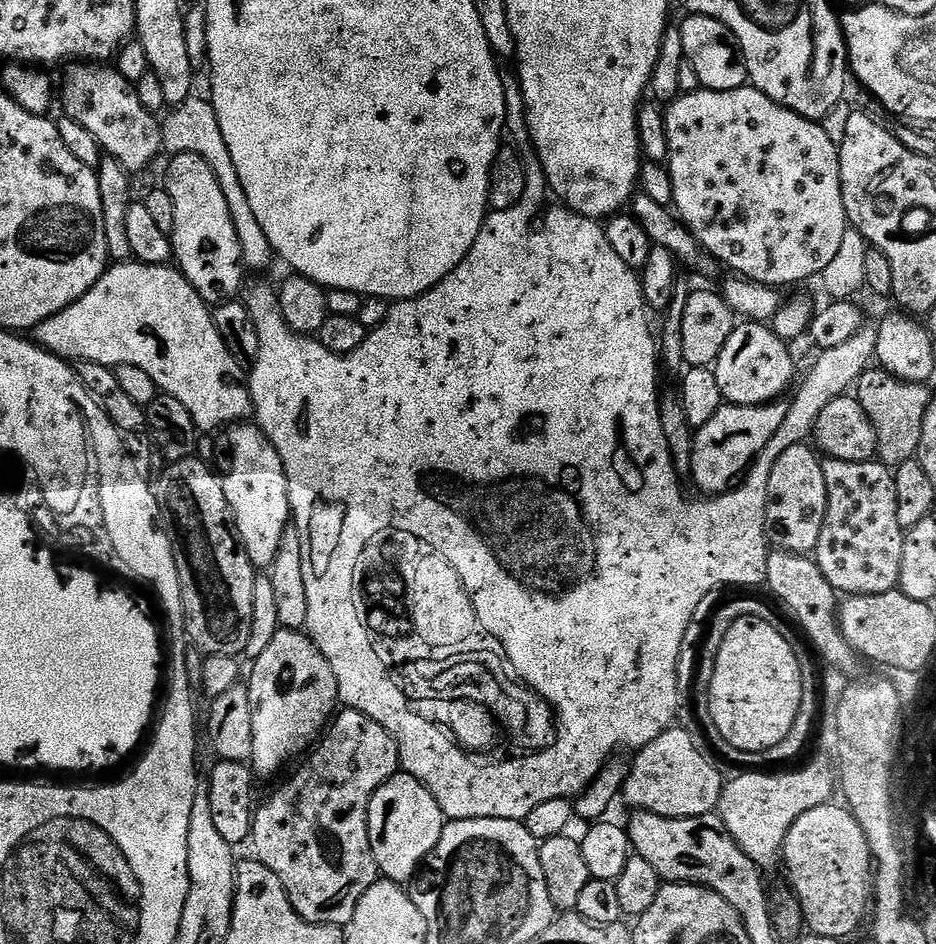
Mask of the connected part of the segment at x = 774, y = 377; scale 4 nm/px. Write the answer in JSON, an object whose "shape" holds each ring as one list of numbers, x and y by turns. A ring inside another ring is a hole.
{"shape":[[759,321,739,323,717,358,713,372,725,403,750,406,773,403,793,385,794,360,789,345,773,334,769,325]]}

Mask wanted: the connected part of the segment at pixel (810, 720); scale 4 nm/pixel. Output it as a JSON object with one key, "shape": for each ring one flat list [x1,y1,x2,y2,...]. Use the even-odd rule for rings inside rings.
{"shape":[[732,600,729,604,724,602,715,609,707,621,706,631,699,646,699,659,696,661,694,687,690,692,691,698,696,699,696,720,700,723,700,728,704,731,705,738,730,763,741,764,739,767,744,770,760,770,765,766,787,765,784,764,787,760,794,759,807,746,808,739,812,736,812,727,816,724,815,692,816,687,820,684,820,672,816,669,818,657,812,645,808,643,807,636,800,631,799,627,791,619,788,620,783,620,770,605,763,604,760,600],[751,615,762,618,762,622,770,622,780,630,782,638,786,638,786,642,790,642,790,650,794,650,794,654,798,658,798,666,802,670,802,706,798,710,798,718,794,718,794,726,790,726,790,734,786,734,786,738,782,742,778,742,778,746,770,746,770,750,766,750,765,752,743,752,734,746,730,746,730,742,726,742,726,738,722,738,722,733,718,731,718,726,714,726,714,717,710,714,710,702,708,701,710,678,714,678,714,662,718,658,718,650,722,650,722,641,726,639,726,630,730,630,730,626,734,626,734,622,738,622,738,618]]}

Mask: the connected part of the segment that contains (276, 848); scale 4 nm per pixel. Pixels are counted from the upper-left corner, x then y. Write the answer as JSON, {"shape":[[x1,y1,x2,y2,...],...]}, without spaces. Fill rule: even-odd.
{"shape":[[344,708,335,713,304,762,261,808,259,805,255,809,251,855,260,860,262,866,270,866,270,870,278,874,278,882,282,882,294,910,306,922,346,926,354,918,362,894,366,894,380,876,374,862,374,850,370,850,368,807,372,795,401,771,400,747,386,729,374,722,374,718,366,718,366,714,353,708]]}

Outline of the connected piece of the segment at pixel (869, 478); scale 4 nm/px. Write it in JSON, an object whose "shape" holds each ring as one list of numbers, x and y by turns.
{"shape":[[831,458,823,461,826,478,826,522,814,553,816,565,838,594,873,596,893,591,900,583,902,546,906,530,898,522,898,490,893,469,879,462,855,464]]}

